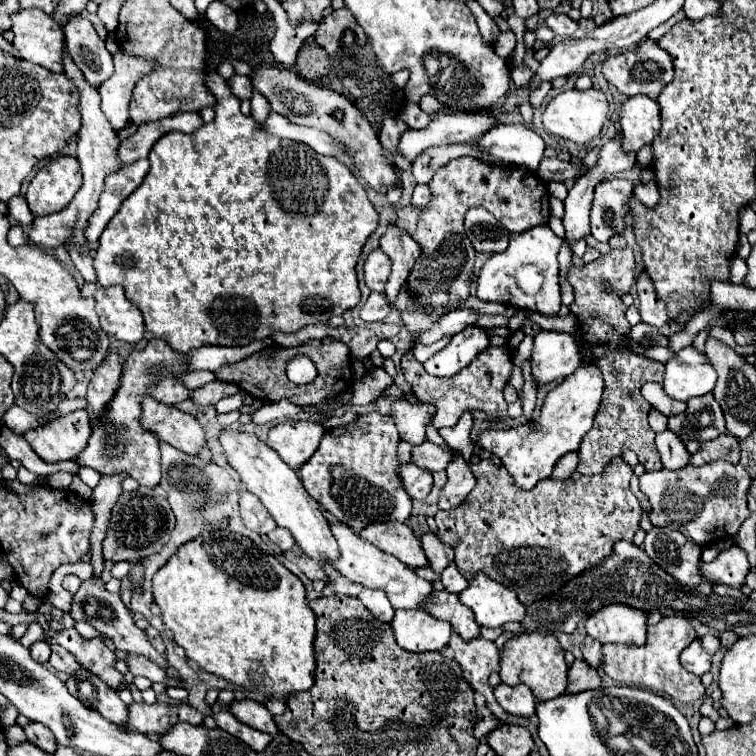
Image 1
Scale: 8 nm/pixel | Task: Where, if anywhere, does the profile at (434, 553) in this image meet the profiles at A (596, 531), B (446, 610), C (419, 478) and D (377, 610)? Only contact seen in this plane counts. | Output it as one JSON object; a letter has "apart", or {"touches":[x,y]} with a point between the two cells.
{"A":{"touches":[447,544]},"B":"apart","C":"apart","D":"apart"}

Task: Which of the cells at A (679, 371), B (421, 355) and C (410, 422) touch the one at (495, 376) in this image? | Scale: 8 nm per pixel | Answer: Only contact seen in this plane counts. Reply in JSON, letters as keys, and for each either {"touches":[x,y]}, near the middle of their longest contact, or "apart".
{"A":"apart","B":{"touches":[415,357]},"C":{"touches":[434,405]}}

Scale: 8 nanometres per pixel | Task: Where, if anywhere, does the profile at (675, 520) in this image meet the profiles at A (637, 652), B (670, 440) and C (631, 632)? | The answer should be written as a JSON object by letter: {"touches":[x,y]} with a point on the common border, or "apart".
{"A":"apart","B":{"touches":[676,469]},"C":"apart"}

